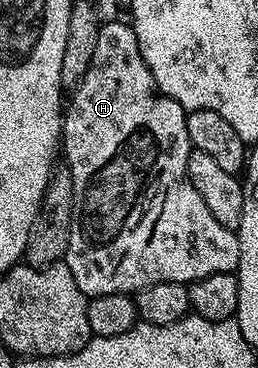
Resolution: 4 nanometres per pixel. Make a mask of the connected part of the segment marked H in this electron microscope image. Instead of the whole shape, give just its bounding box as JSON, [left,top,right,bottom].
[62,21,240,299]

